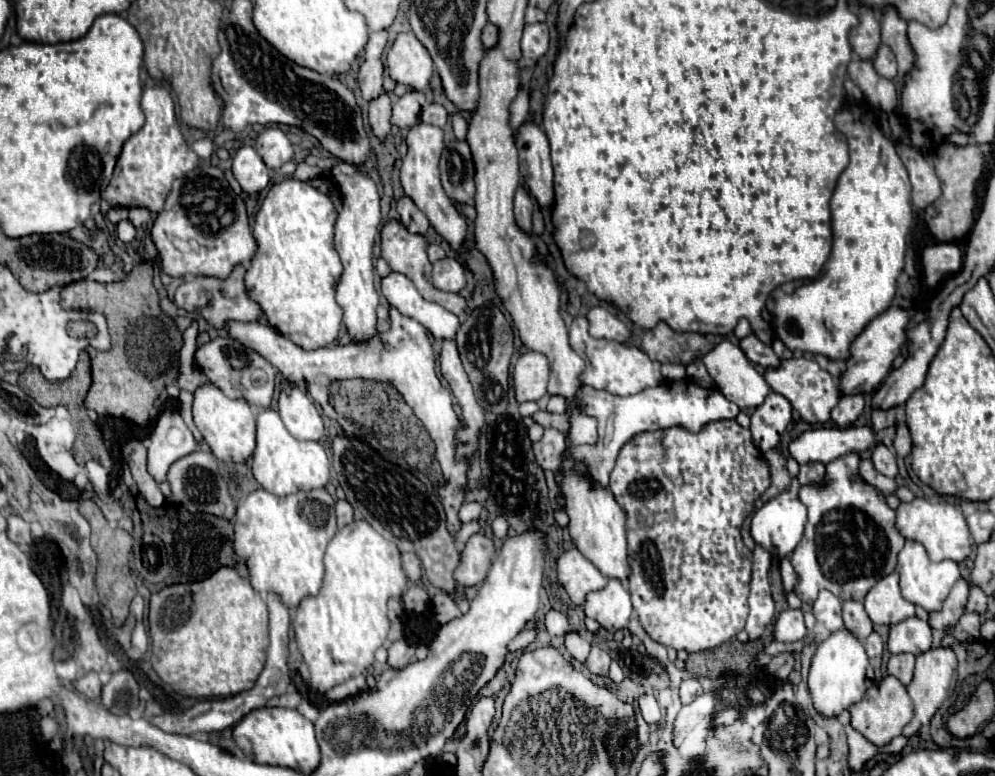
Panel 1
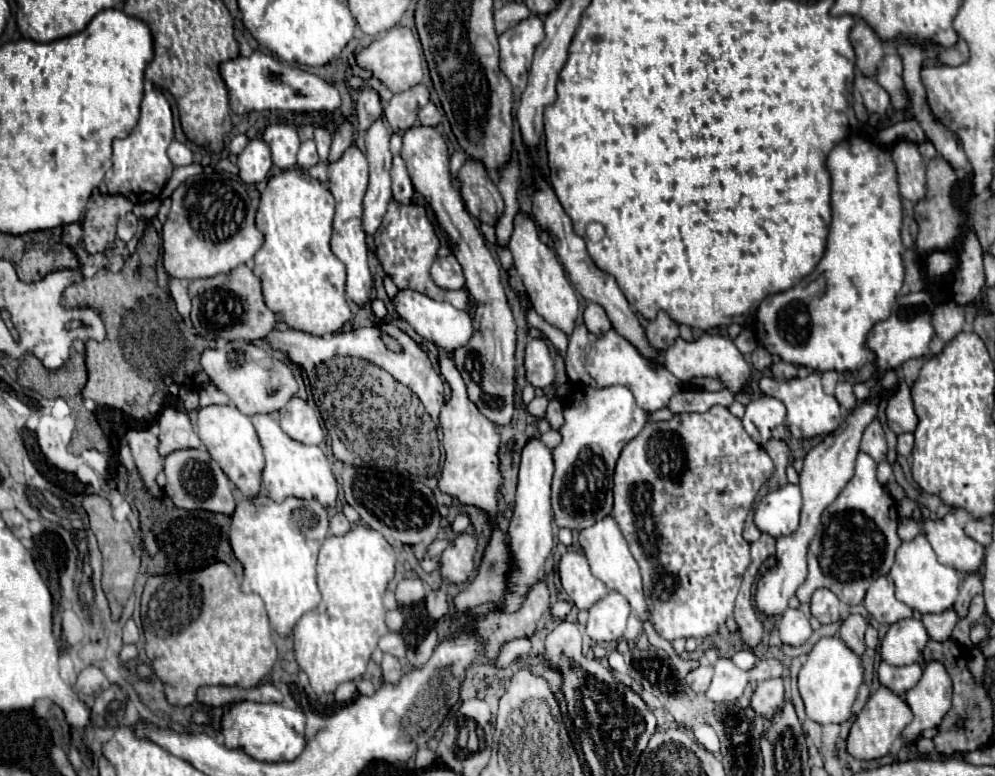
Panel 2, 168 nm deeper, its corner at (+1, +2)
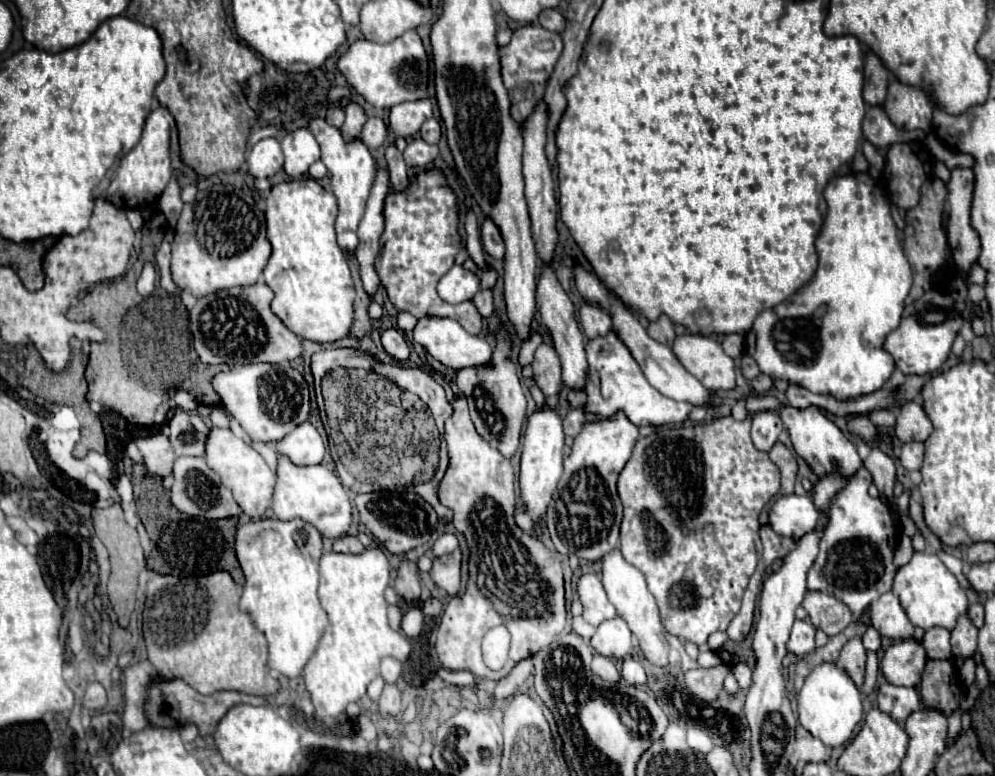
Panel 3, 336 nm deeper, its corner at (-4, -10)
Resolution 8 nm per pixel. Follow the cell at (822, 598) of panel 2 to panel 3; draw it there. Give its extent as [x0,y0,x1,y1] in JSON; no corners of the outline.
[803,591,853,637]

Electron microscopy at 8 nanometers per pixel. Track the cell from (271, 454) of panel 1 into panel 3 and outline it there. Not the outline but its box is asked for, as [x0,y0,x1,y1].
[273,455,351,537]

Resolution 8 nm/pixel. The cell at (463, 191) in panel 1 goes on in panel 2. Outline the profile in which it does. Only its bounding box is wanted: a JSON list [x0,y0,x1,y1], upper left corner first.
[460,161,504,225]

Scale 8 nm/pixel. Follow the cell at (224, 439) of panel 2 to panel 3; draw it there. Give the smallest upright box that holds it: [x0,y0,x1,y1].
[205,427,275,519]

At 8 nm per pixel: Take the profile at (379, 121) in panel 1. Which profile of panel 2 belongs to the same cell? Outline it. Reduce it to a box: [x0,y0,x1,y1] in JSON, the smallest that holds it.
[364,121,392,235]

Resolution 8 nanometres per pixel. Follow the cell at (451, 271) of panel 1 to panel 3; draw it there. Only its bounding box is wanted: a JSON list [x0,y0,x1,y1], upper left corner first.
[437,265,479,303]

